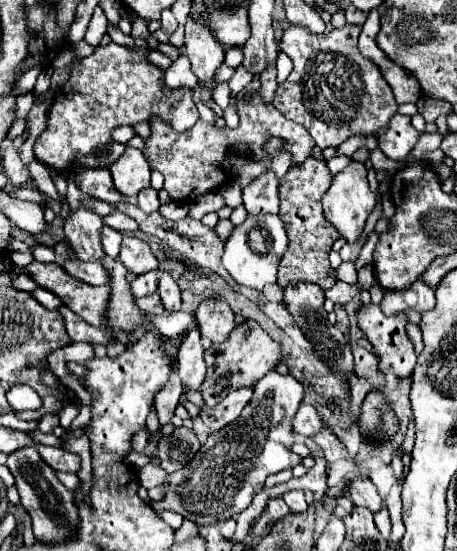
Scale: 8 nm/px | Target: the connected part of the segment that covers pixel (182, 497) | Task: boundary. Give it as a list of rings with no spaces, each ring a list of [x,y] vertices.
[[[266,373],[254,385],[254,395],[240,417],[232,425],[212,433],[184,469],[166,475],[164,481],[170,489],[164,499],[164,509],[180,513],[196,525],[210,525],[242,513],[264,487],[268,475],[292,469],[302,461],[290,449],[294,443],[292,417],[300,407],[302,395],[304,387],[292,375]]]

